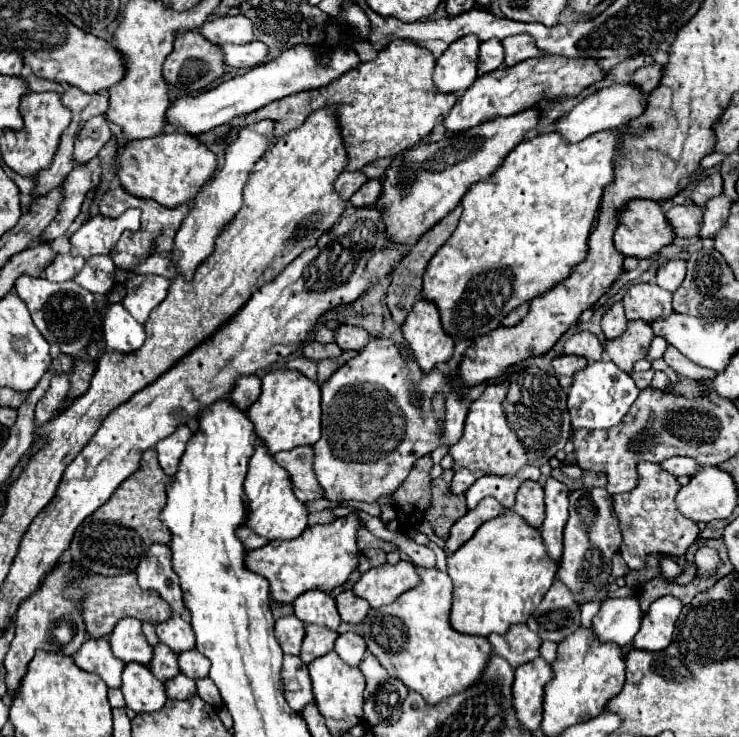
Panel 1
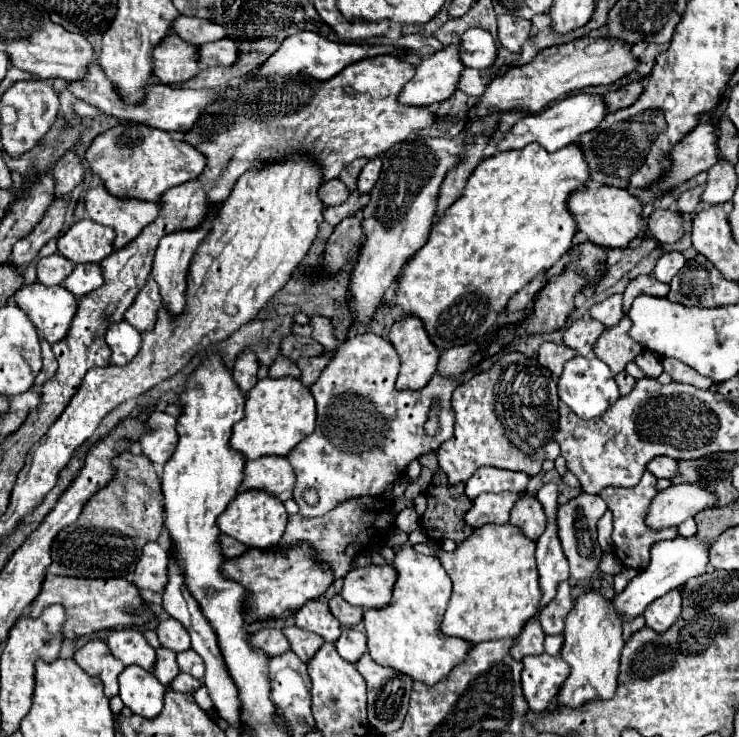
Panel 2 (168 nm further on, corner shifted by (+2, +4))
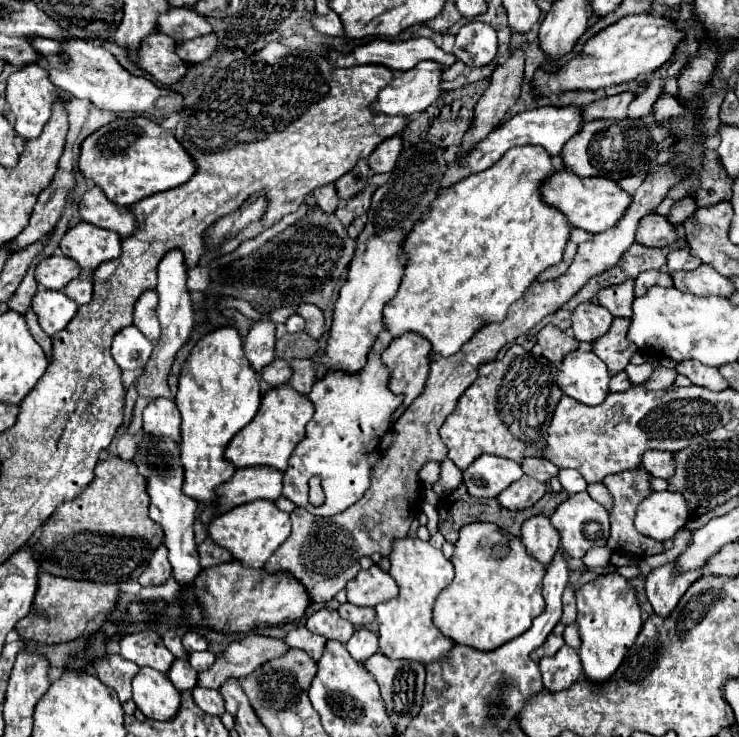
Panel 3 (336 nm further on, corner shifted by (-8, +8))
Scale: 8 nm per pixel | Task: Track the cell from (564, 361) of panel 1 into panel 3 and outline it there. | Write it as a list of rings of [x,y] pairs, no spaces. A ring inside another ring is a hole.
[[[550,324],[538,332],[538,344],[544,348],[542,354],[554,364],[562,362],[564,354],[578,350],[578,342],[570,332],[562,332]]]

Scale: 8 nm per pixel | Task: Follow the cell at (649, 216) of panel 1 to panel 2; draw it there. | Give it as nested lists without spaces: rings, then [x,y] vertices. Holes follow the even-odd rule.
[[[614,186],[602,188],[580,188],[568,196],[566,202],[570,214],[574,216],[578,230],[588,236],[590,242],[600,244],[604,248],[624,248],[630,244],[638,234],[644,234],[646,220],[642,220],[642,204],[630,192]]]

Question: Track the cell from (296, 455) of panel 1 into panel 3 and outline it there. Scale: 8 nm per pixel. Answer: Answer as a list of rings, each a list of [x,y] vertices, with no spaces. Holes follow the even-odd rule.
[[[250,466],[236,470],[236,476],[220,486],[218,496],[218,514],[232,510],[238,504],[252,502],[258,498],[264,500],[278,500],[282,496],[284,486],[284,472],[268,470],[268,466]]]

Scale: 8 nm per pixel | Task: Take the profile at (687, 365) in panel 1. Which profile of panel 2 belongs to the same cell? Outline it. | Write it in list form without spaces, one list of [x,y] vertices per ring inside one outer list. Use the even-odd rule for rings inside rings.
[[[664,358],[664,360],[662,360],[662,366],[664,366],[664,372],[672,376],[674,382],[690,384],[690,386],[696,386],[696,388],[700,388],[700,390],[708,390],[708,388],[712,386],[712,380],[710,380],[710,378],[696,374],[696,370],[690,370],[690,366],[686,366],[686,364],[678,362],[678,360]]]

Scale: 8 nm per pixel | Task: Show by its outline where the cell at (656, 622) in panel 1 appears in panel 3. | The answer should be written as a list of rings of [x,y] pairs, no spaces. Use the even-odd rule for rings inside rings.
[[[666,564],[666,566],[652,570],[646,576],[646,594],[648,594],[648,600],[654,608],[654,612],[662,618],[668,618],[668,614],[672,614],[672,610],[680,602],[682,594],[700,576],[702,576],[702,570],[688,572],[688,574],[674,578],[672,576],[672,564]]]

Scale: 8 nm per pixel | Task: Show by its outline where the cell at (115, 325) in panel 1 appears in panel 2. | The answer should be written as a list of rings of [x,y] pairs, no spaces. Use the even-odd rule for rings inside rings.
[[[122,320],[118,324],[110,324],[106,332],[106,342],[110,346],[110,364],[124,366],[140,350],[140,332]]]

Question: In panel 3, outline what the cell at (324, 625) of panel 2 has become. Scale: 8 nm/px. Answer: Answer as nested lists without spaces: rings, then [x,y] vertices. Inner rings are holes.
[[[322,608],[322,610],[314,612],[306,620],[306,628],[314,634],[320,634],[328,640],[338,640],[342,644],[346,644],[354,632],[354,626],[348,620],[340,618],[340,614],[330,608]]]

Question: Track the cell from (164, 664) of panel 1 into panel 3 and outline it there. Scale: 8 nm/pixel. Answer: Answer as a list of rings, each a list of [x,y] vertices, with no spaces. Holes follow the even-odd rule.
[[[176,658],[172,662],[172,668],[168,670],[168,678],[172,680],[172,684],[182,692],[182,690],[192,690],[196,686],[196,676],[198,672],[192,670],[192,666],[188,664],[188,660]]]

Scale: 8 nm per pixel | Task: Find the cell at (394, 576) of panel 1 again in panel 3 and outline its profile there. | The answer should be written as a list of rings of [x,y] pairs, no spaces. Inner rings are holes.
[[[374,564],[368,570],[360,570],[346,584],[346,592],[348,592],[348,602],[356,606],[376,606],[380,602],[396,598],[398,584],[386,570]]]

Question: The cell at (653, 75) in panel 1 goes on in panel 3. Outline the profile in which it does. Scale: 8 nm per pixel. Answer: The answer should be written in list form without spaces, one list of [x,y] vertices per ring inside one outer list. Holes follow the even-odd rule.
[[[622,92],[616,96],[606,96],[600,98],[588,106],[582,108],[582,116],[586,122],[590,120],[600,120],[600,118],[612,118],[612,120],[622,120],[626,118],[628,106],[632,104],[632,100],[636,98],[634,92]]]

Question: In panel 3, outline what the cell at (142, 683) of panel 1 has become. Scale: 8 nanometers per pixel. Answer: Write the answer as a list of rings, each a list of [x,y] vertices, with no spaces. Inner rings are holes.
[[[144,666],[132,680],[132,700],[146,718],[170,720],[178,712],[180,692],[166,674]]]

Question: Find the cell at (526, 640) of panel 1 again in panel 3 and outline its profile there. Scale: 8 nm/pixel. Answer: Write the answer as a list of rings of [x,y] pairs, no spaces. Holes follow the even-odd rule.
[[[558,622],[558,624],[554,626],[552,634],[548,634],[546,642],[544,642],[540,648],[536,648],[536,650],[532,652],[532,660],[534,660],[534,662],[538,662],[538,660],[540,660],[540,658],[544,658],[544,656],[554,656],[554,654],[564,646],[562,630],[564,630],[564,624],[562,624],[562,622]]]

